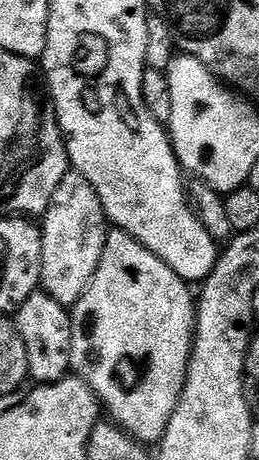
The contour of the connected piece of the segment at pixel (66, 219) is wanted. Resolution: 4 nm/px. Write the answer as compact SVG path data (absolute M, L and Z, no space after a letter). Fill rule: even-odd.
M68 172L56 188L56 196L52 196L52 204L48 204L45 214L41 215L40 229L42 231L41 289L61 306L72 308L80 300L80 296L84 296L100 264L100 256L104 252L106 243L108 219L100 204L100 196L96 196L96 188L92 188L92 184L84 180L84 176Z

